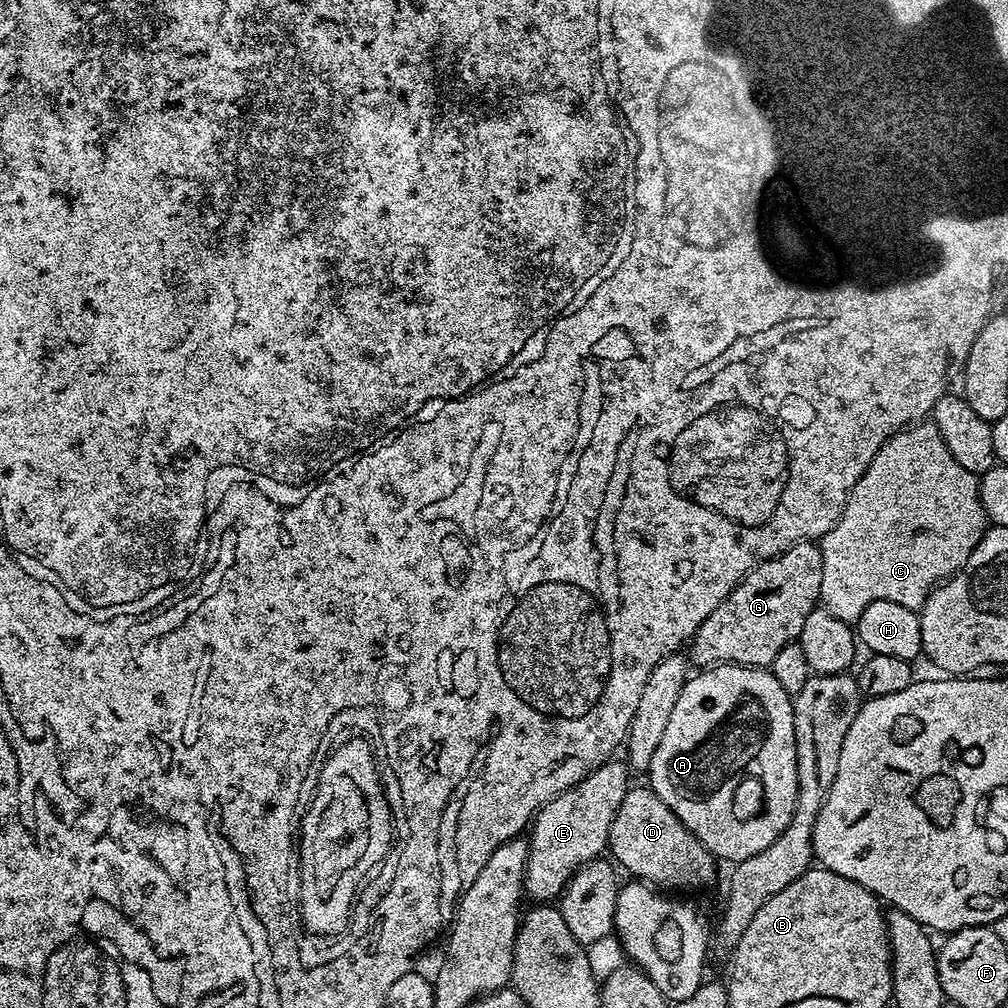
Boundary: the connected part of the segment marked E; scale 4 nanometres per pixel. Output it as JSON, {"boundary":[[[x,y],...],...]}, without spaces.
{"boundary":[[[623,759],[607,760],[598,770],[594,770],[582,782],[578,782],[561,796],[556,796],[536,813],[530,824],[528,840],[528,861],[524,871],[524,896],[532,902],[552,902],[557,899],[572,881],[572,876],[583,864],[603,857],[608,847],[610,826],[614,822],[614,814],[618,814],[618,806],[622,806],[622,798],[626,798],[630,787],[630,769]]]}

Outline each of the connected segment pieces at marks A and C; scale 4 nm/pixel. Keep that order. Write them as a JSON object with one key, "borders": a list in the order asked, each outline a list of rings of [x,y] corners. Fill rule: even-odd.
{"borders":[[[[717,664],[714,668],[697,671],[682,686],[682,694],[678,694],[678,703],[670,713],[670,723],[662,733],[662,742],[658,742],[658,750],[654,750],[654,758],[648,767],[647,783],[652,792],[658,794],[658,798],[662,798],[662,802],[666,802],[666,806],[674,810],[677,818],[703,842],[713,857],[721,861],[724,859],[739,862],[766,850],[766,846],[770,846],[770,842],[774,842],[774,838],[778,838],[782,830],[786,830],[786,826],[792,821],[798,798],[798,762],[794,742],[792,701],[793,697],[789,696],[786,690],[782,690],[781,683],[778,682],[778,678],[774,678],[772,671],[768,668],[748,668],[745,664]]],[[[917,422],[904,429],[903,432],[894,434],[874,454],[866,474],[854,486],[842,514],[838,518],[835,526],[829,530],[819,541],[820,553],[822,554],[822,586],[820,587],[820,604],[830,614],[836,618],[842,618],[842,622],[852,624],[870,602],[898,602],[898,606],[907,608],[921,609],[924,607],[924,599],[928,597],[937,584],[948,579],[949,576],[960,569],[961,566],[970,558],[970,554],[978,546],[978,542],[983,538],[986,529],[989,527],[987,511],[984,507],[980,482],[977,476],[970,470],[962,470],[958,466],[954,454],[946,450],[946,442],[942,442],[942,434],[938,434],[935,424],[931,422]]]]}

